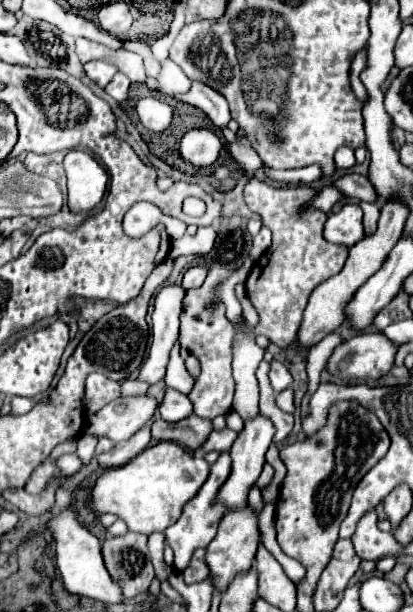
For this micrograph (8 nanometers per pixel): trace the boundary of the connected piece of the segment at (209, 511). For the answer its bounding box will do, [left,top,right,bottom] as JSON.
[164,452,232,572]

